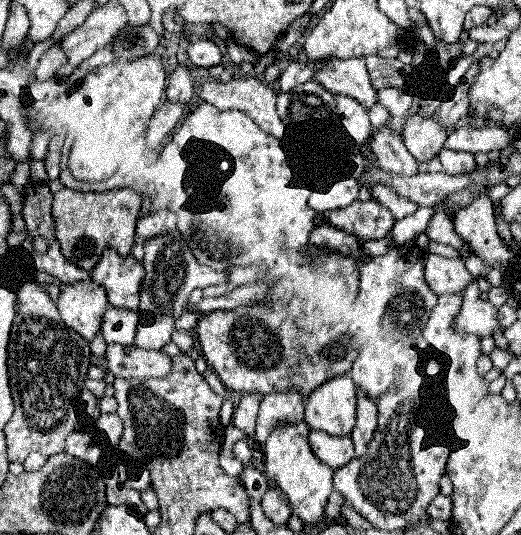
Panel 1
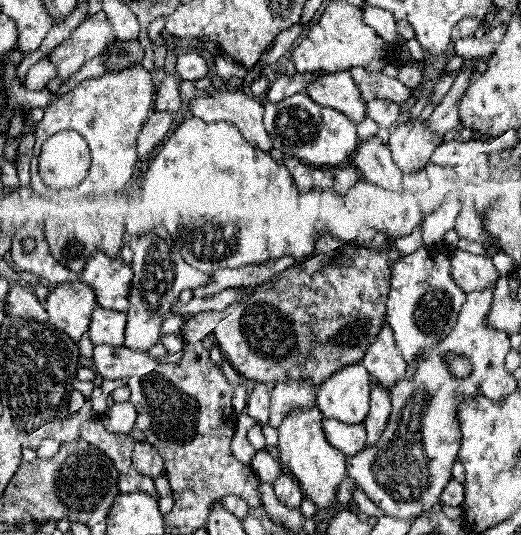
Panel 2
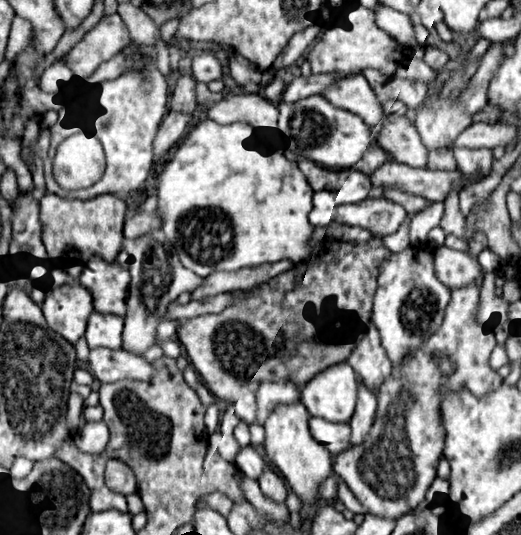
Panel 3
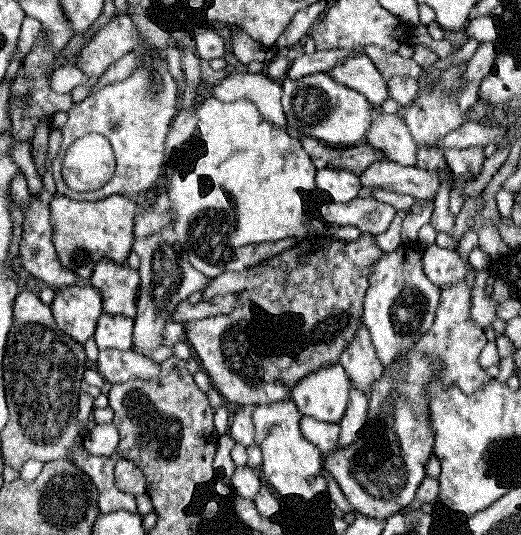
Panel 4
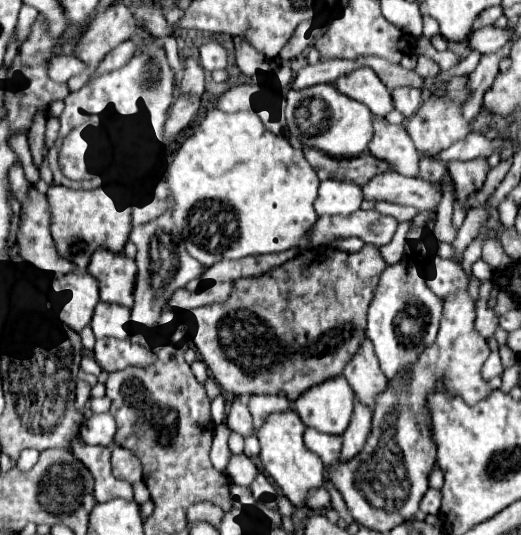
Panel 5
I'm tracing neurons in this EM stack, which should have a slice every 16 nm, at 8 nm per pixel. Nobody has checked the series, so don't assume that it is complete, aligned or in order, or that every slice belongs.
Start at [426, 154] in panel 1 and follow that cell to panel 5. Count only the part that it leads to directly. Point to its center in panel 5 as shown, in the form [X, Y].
[440, 123]

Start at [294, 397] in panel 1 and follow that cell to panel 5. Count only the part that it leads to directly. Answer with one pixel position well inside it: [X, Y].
[261, 407]

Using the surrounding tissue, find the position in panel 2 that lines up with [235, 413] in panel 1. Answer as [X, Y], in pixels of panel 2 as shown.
[248, 399]

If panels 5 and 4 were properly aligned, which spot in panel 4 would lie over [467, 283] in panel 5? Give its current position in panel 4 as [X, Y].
[464, 272]

